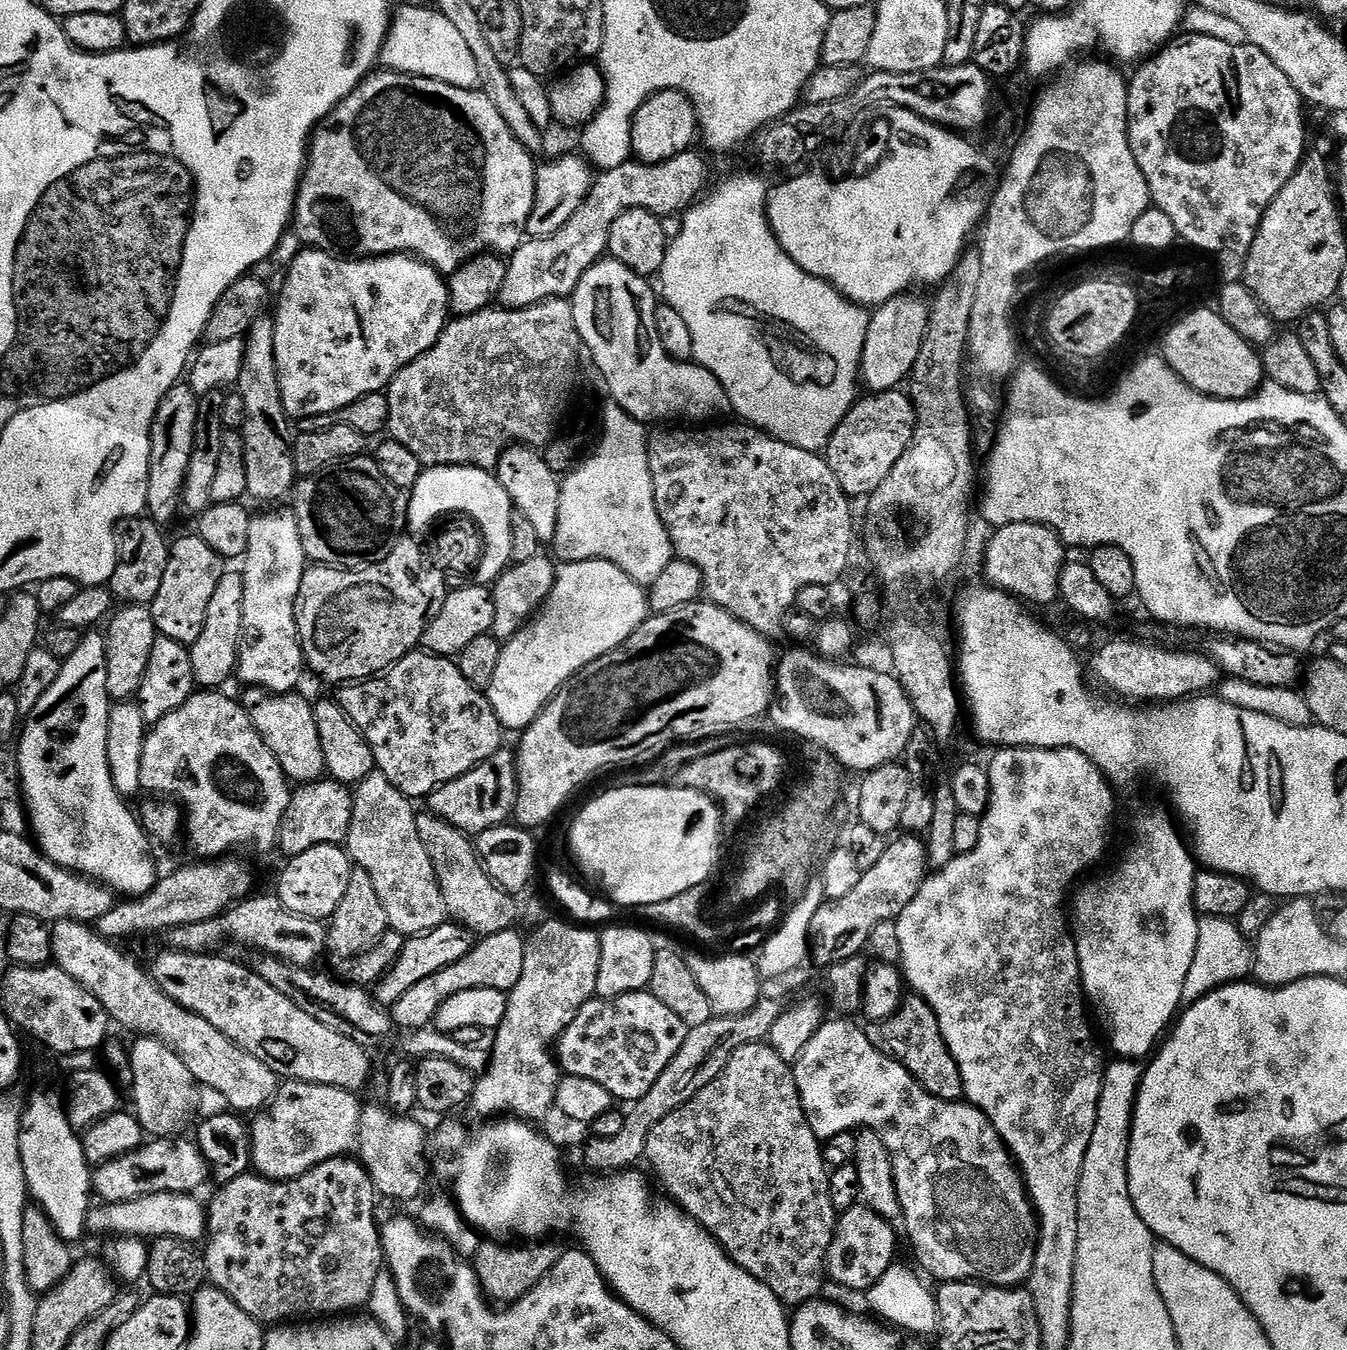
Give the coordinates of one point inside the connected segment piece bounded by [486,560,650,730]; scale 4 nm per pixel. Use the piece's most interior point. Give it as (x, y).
(595, 607)

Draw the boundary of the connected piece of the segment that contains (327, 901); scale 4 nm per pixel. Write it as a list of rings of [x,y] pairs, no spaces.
[[[323,844],[291,857],[287,863],[280,876],[280,885],[274,888],[282,906],[311,920],[331,921],[338,906],[342,906],[342,898],[346,898],[346,886],[350,886],[354,867],[351,856],[339,844]]]

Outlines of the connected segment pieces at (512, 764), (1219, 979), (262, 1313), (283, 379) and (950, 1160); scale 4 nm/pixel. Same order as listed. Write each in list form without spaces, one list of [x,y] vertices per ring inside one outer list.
[[[507,750],[495,752],[477,768],[446,782],[427,797],[426,808],[441,816],[450,826],[469,834],[479,834],[482,830],[496,828],[499,824],[509,823],[516,810],[516,799],[520,793],[517,757]]]
[[[1213,916],[1203,917],[1198,926],[1198,946],[1194,950],[1194,962],[1190,962],[1190,974],[1186,974],[1183,1003],[1195,1004],[1206,994],[1224,984],[1240,982],[1254,968],[1254,944],[1244,936],[1236,920],[1223,920]]]
[[[327,1160],[294,1180],[268,1180],[259,1174],[239,1176],[219,1190],[207,1211],[208,1248],[203,1249],[211,1287],[230,1294],[242,1310],[264,1326],[301,1318],[336,1318],[367,1305],[386,1261],[380,1243],[382,1228],[376,1225],[378,1193],[359,1160]]]
[[[311,246],[300,251],[304,252],[293,258],[274,311],[280,397],[285,412],[296,422],[331,412],[338,414],[358,398],[384,392],[405,366],[436,345],[450,320],[445,277],[411,254],[345,258]]]
[[[836,1018],[829,1019],[820,1029],[814,1038],[806,1046],[806,1050],[796,1060],[794,1071],[796,1074],[796,1085],[798,1094],[802,1098],[802,1106],[806,1118],[810,1122],[810,1130],[821,1142],[834,1138],[834,1134],[851,1132],[863,1128],[872,1128],[886,1142],[886,1150],[890,1150],[894,1162],[894,1174],[896,1185],[900,1191],[900,1205],[904,1211],[902,1222],[908,1226],[908,1234],[912,1238],[912,1246],[916,1250],[916,1256],[920,1259],[919,1267],[929,1277],[937,1276],[940,1282],[979,1282],[982,1284],[993,1284],[996,1288],[1019,1288],[1027,1285],[1032,1271],[1034,1270],[1034,1256],[1036,1254],[1036,1243],[1040,1237],[1040,1221],[1036,1218],[1036,1210],[1032,1201],[1028,1198],[1028,1187],[1024,1184],[1024,1177],[1012,1158],[1012,1153],[1005,1148],[998,1130],[986,1118],[984,1112],[980,1112],[973,1104],[967,1102],[949,1102],[939,1100],[931,1096],[927,1090],[910,1073],[906,1066],[902,1066],[894,1058],[882,1054],[872,1045],[867,1031],[863,1027],[851,1024],[851,1019]]]

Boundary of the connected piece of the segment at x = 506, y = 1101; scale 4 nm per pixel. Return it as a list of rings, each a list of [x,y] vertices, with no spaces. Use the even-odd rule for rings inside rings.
[[[545,919],[527,937],[526,957],[522,978],[508,995],[506,1017],[495,1029],[494,1046],[491,1045],[488,1068],[473,1083],[470,1108],[488,1120],[510,1110],[521,1119],[537,1122],[544,1119],[555,1107],[557,1088],[562,1079],[562,1069],[553,1048],[577,1017],[578,1010],[586,1001],[593,999],[597,988],[598,967],[601,965],[601,942],[599,933],[592,928],[569,921]]]

